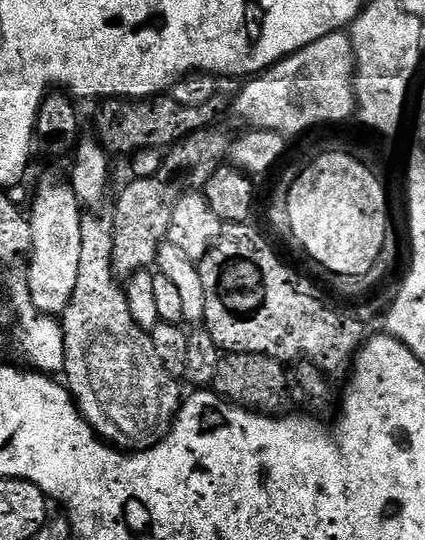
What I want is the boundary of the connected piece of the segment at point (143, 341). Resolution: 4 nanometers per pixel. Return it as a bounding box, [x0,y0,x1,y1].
[61,217,181,448]

